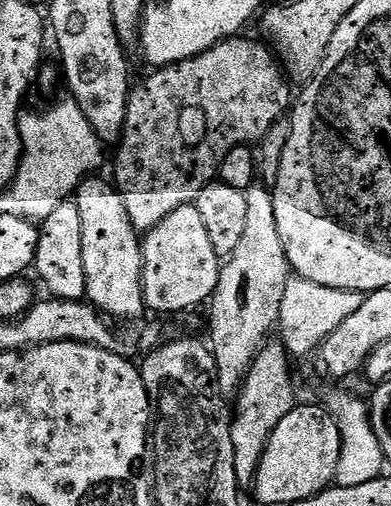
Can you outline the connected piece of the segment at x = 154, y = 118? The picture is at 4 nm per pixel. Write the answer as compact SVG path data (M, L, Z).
M236 35L227 38L225 41L218 41L212 49L206 49L204 53L199 53L196 57L178 61L175 65L156 68L140 85L138 82L132 88L127 100L125 127L117 142L119 150L115 153L115 177L113 176L114 184L123 195L125 211L129 211L129 219L133 223L133 227L140 231L157 227L157 223L161 223L161 219L165 219L165 215L169 215L177 207L195 202L199 198L199 192L218 178L221 163L225 159L225 155L229 155L229 151L233 151L233 147L238 145L254 146L262 141L263 136L269 131L269 127L273 127L273 123L277 123L279 118L292 108L293 93L291 97L291 89L293 90L292 82L284 73L283 67L279 64L274 52L266 44L260 43L258 45L257 42L250 41L247 35Z

